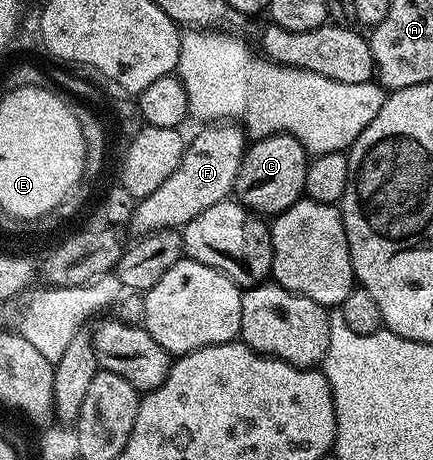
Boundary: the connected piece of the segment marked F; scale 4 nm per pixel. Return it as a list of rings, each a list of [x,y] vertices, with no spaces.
[[[207,122],[200,128],[203,129],[192,140],[190,137],[189,143],[184,147],[181,166],[177,166],[177,170],[173,170],[173,174],[169,174],[169,178],[165,178],[165,182],[161,182],[161,186],[153,190],[153,194],[136,203],[129,225],[130,231],[135,231],[135,234],[146,234],[166,228],[182,229],[183,225],[197,218],[201,210],[209,210],[209,206],[217,206],[217,202],[228,199],[234,193],[235,179],[243,161],[243,154],[249,147],[248,137],[242,127],[235,122]]]

